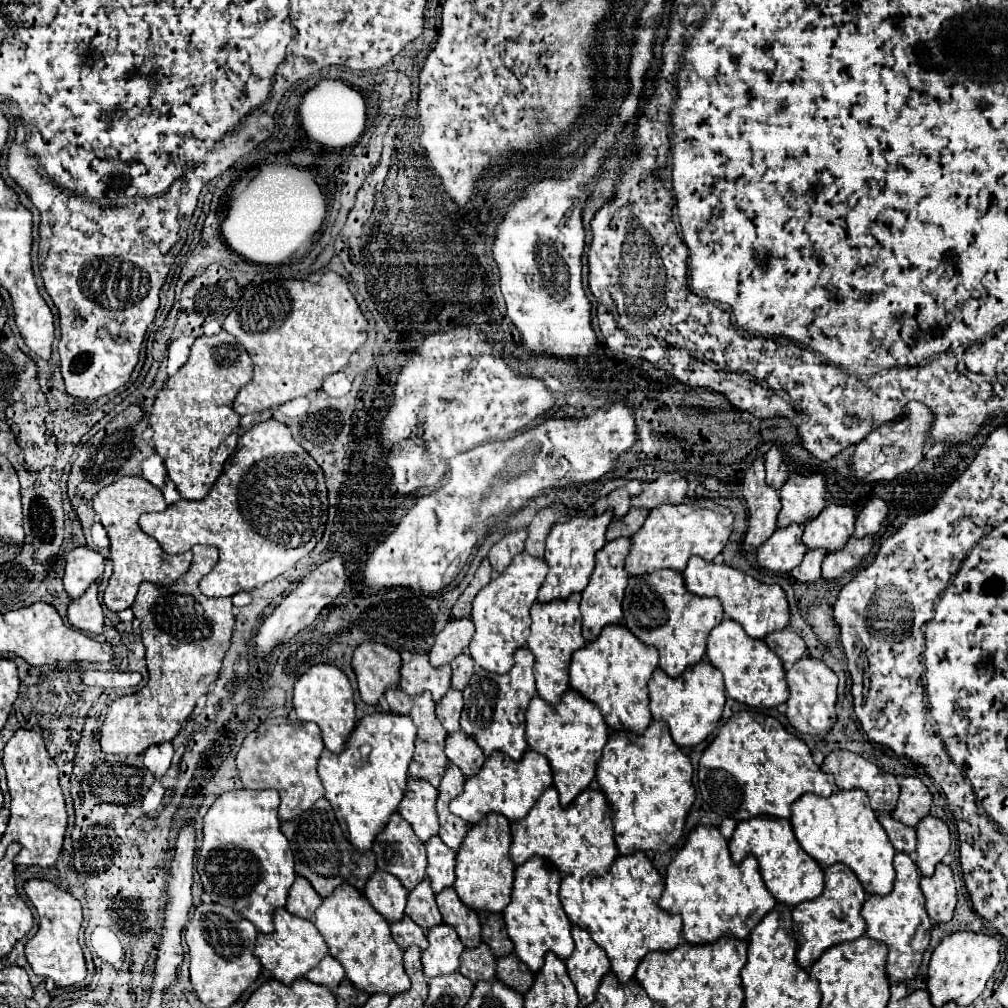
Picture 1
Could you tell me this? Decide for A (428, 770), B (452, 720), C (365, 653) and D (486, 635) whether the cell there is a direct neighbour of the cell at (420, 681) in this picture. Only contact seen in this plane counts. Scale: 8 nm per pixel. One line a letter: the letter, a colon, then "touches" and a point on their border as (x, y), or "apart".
A: touches (419, 694)
B: touches (443, 696)
C: touches (399, 675)
D: apart

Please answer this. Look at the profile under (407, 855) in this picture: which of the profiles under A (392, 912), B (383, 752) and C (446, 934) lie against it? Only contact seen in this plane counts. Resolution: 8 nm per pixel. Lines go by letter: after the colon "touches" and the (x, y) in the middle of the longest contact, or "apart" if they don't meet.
A: touches (394, 876)
B: touches (384, 829)
C: apart

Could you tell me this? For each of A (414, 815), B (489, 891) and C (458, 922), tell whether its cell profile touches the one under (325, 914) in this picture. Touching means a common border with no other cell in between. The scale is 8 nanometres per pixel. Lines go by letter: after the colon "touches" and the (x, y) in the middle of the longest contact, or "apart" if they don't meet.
A: apart
B: apart
C: apart

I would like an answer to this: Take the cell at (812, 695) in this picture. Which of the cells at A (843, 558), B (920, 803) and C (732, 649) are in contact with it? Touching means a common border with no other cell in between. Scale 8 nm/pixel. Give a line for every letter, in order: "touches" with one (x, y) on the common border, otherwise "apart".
A: apart
B: apart
C: touches (787, 686)

